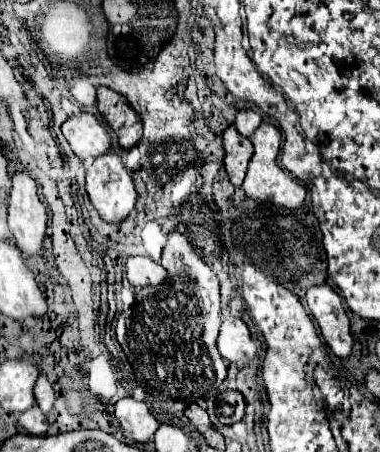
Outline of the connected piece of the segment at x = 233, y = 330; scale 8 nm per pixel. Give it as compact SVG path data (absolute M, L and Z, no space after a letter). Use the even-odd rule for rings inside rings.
M224 318L218 336L218 350L222 358L234 362L236 366L246 366L256 356L256 344L250 336L248 326L240 318Z

